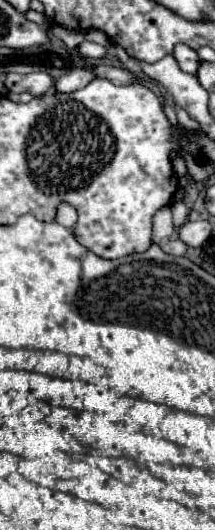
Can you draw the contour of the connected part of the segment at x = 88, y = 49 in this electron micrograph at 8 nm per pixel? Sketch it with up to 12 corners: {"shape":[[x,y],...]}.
{"shape":[[90,41],[78,47],[82,57],[100,59],[108,55],[106,47]]}

